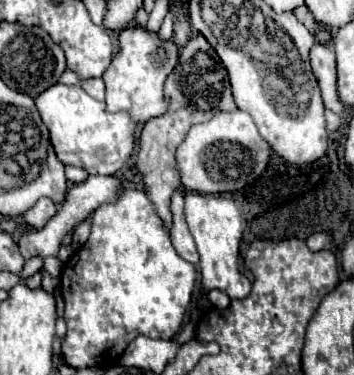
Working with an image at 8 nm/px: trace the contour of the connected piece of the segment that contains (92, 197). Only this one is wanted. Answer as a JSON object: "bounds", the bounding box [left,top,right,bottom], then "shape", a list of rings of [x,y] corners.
{"bounds":[18,176,120,260],"shape":[[[88,176],[88,180],[80,182],[80,184],[74,184],[68,194],[66,194],[66,200],[62,202],[60,210],[56,212],[56,216],[40,230],[28,230],[26,234],[22,234],[18,238],[18,246],[20,246],[20,254],[30,260],[34,256],[40,256],[42,260],[48,258],[48,256],[56,256],[62,248],[62,242],[66,238],[66,234],[70,234],[82,220],[86,220],[100,204],[104,202],[114,202],[118,196],[120,196],[120,180],[116,176]]]}

